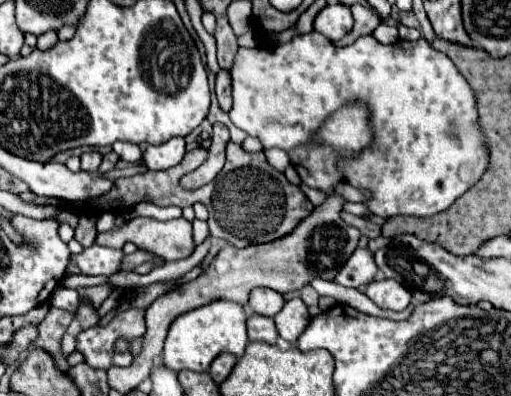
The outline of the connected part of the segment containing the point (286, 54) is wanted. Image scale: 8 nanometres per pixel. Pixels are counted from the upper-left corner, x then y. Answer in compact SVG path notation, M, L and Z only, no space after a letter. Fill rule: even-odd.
M316 30L308 32L308 34L296 34L290 42L286 44L278 44L274 48L238 48L236 58L232 62L232 68L228 70L230 78L232 78L232 110L230 110L230 120L236 128L244 130L248 136L258 138L264 148L272 148L278 146L282 150L292 150L298 144L306 144L310 142L310 138L314 136L316 128L320 128L320 124L324 122L324 118L328 118L328 114L336 112L342 104L350 102L350 100L364 100L368 102L368 106L374 112L374 118L370 118L370 126L374 130L374 144L368 150L362 150L360 154L340 162L340 168L344 172L344 178L348 184L356 186L356 188L366 188L372 192L372 200L366 202L366 206L382 218L392 218L398 214L410 214L410 216L432 216L436 212L446 210L460 194L464 194L470 186L476 184L476 178L480 178L480 174L484 172L484 166L488 162L488 150L484 150L480 146L480 130L476 130L476 96L470 88L470 84L466 82L466 78L456 70L456 66L452 64L452 60L446 54L436 54L436 50L432 50L432 46L420 38L416 42L394 42L390 46L380 44L374 36L360 36L354 44L344 46L344 48L336 48L326 36L320 36Z

